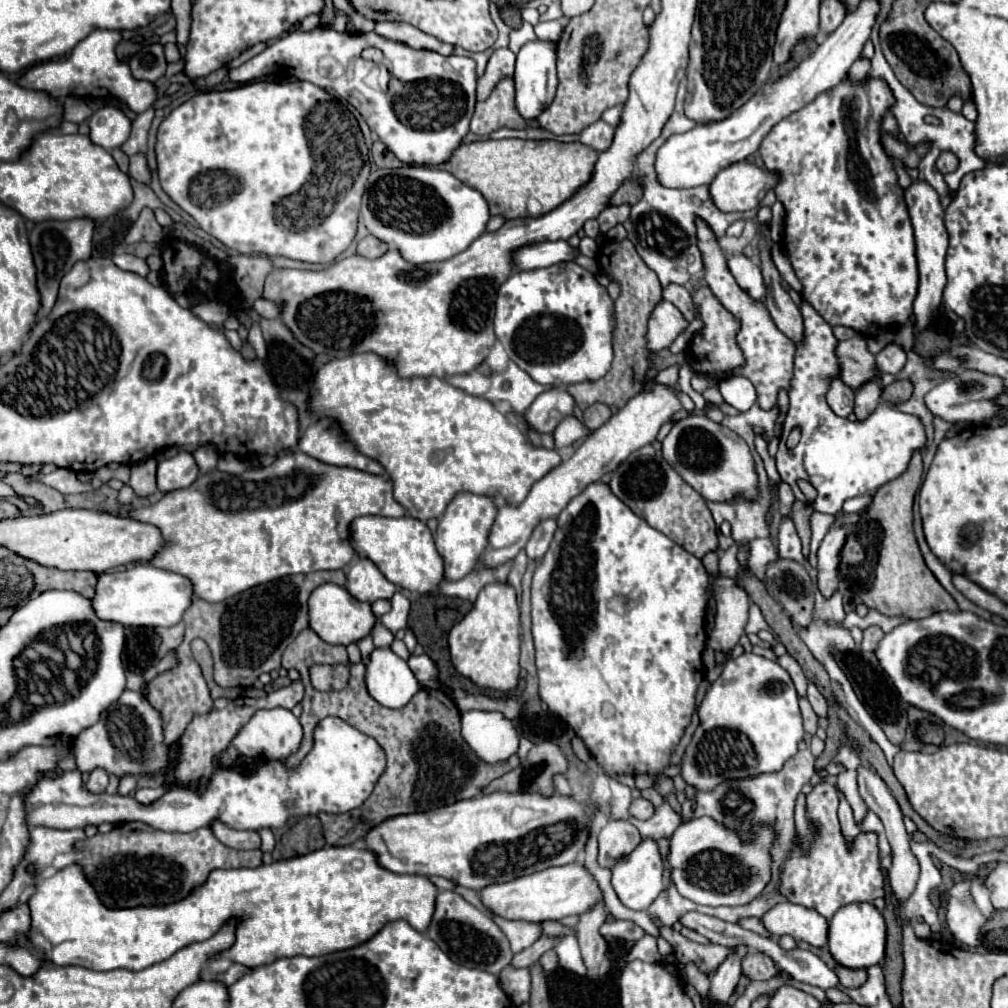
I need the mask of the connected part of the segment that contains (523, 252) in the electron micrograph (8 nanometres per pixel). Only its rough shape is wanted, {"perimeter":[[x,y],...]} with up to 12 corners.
{"perimeter":[[544,241],[518,249],[520,271],[550,267],[580,255],[568,241]]}

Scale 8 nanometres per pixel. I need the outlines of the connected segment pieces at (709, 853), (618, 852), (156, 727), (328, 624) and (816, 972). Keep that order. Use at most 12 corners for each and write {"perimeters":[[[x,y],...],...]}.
{"perimeters":[[[712,817],[670,839],[672,883],[700,905],[746,905],[772,877],[770,825],[742,841]],[[608,821],[598,863],[612,869],[642,841],[630,821]],[[128,689],[74,741],[80,771],[164,777],[162,715]],[[334,583],[310,595],[310,627],[332,645],[368,637],[370,603]],[[774,939],[758,949],[796,981],[838,987],[836,973],[812,951],[784,951]]]}

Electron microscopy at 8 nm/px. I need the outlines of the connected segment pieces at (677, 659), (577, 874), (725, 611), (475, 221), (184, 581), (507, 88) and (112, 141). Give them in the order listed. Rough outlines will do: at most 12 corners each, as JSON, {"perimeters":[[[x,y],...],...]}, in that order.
{"perimeters":[[[606,483],[532,579],[540,697],[608,775],[670,765],[702,561]],[[582,863],[480,891],[500,917],[542,923],[604,903]],[[716,579],[708,637],[728,659],[748,623],[750,599],[736,579]],[[438,167],[370,175],[360,221],[422,265],[486,231],[480,191]],[[146,563],[100,575],[94,611],[172,627],[192,605],[188,577]],[[502,79],[476,105],[470,131],[488,135],[500,127],[522,129],[514,111],[514,81]],[[116,107],[90,117],[92,143],[114,149],[128,139],[132,123]]]}

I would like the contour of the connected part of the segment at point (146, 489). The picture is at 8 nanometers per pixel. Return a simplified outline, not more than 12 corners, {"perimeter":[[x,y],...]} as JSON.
{"perimeter":[[156,459],[132,465],[136,497],[156,493]]}

